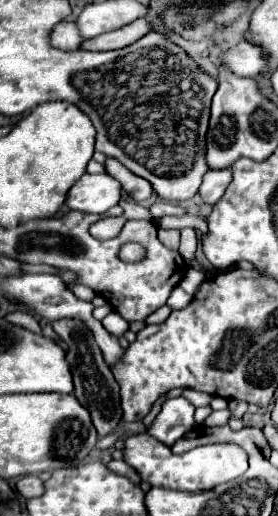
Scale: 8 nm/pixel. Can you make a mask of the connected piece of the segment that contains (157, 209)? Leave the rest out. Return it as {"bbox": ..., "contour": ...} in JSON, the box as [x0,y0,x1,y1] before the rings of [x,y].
{"bbox":[149,202,185,218],"contour":[[[155,202],[151,208],[149,208],[151,216],[153,218],[159,218],[159,216],[165,216],[165,214],[185,214],[185,210],[181,206],[173,206],[169,202]]]}

